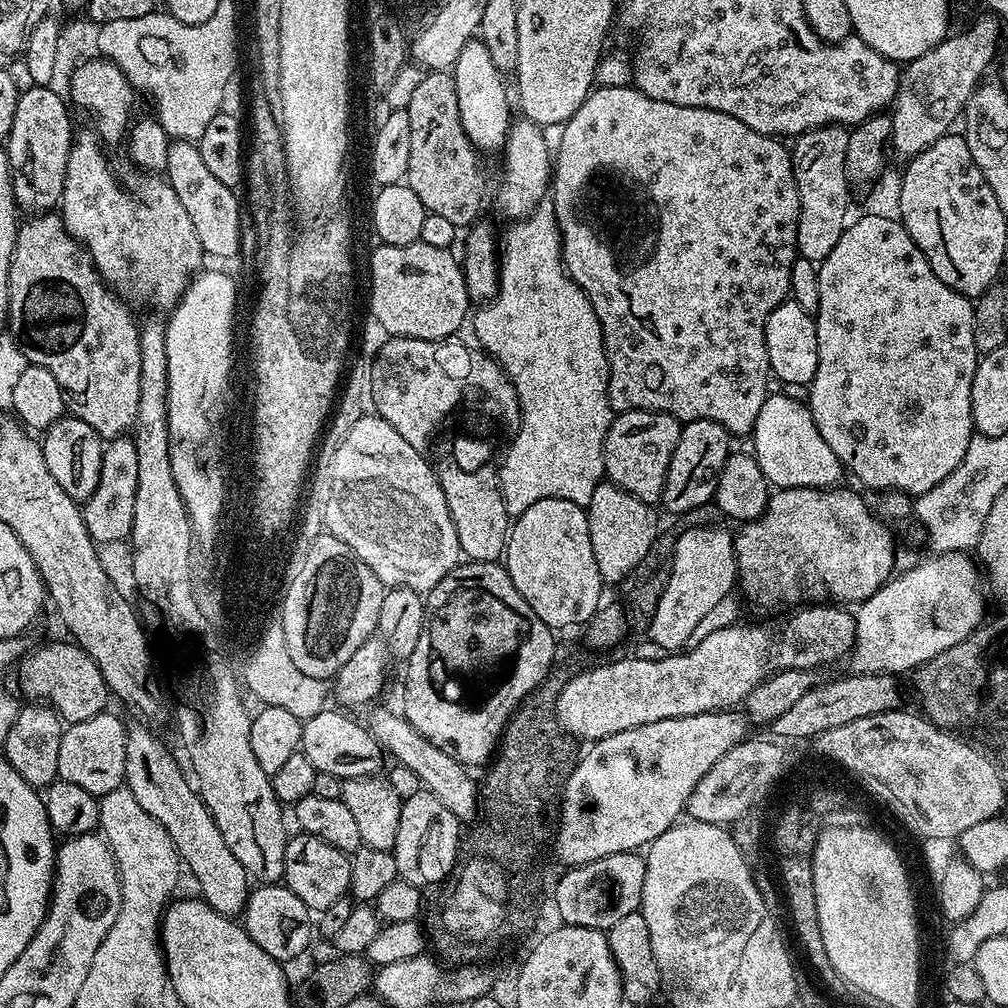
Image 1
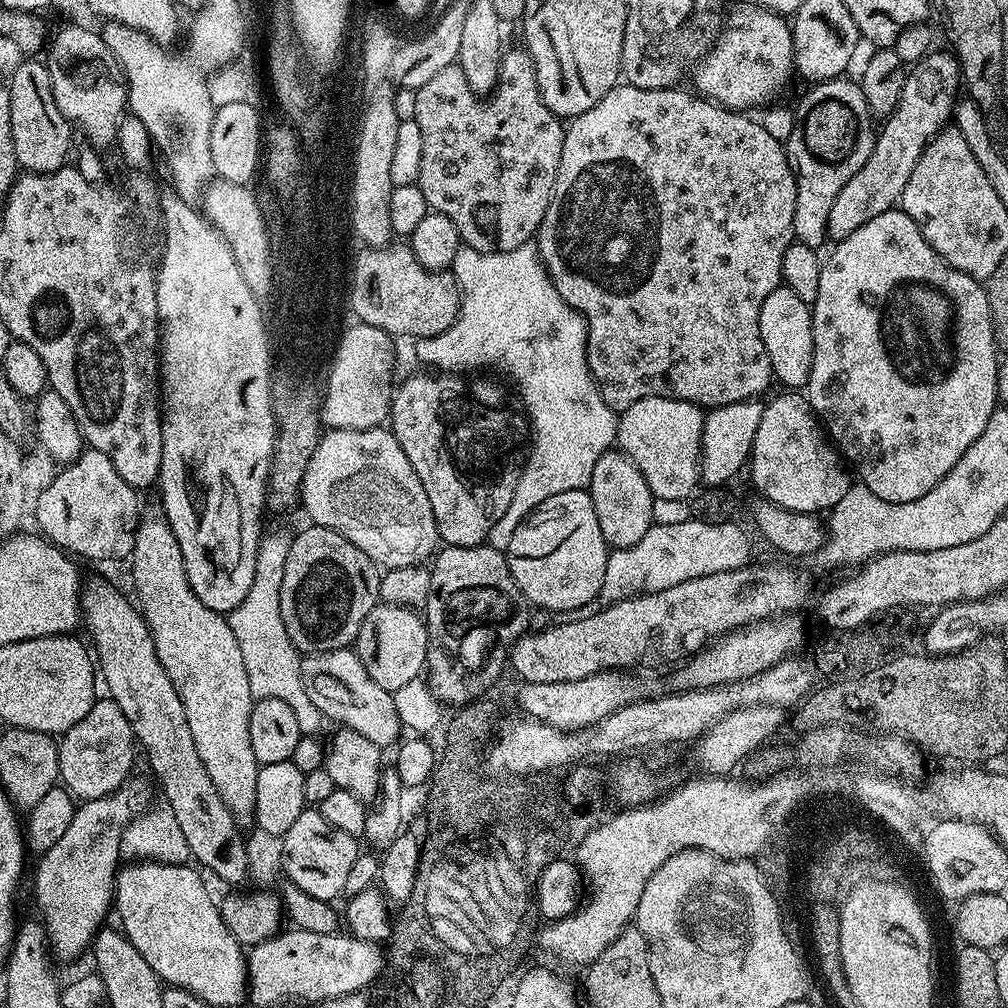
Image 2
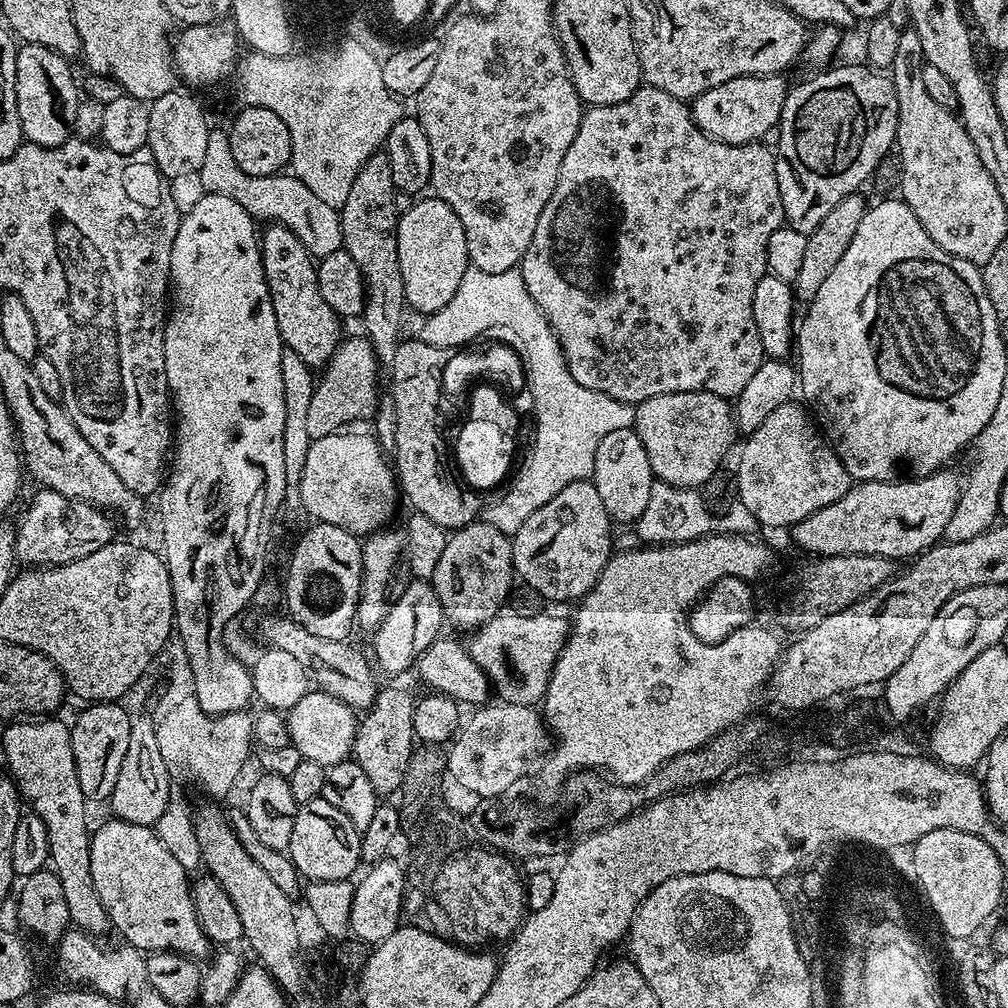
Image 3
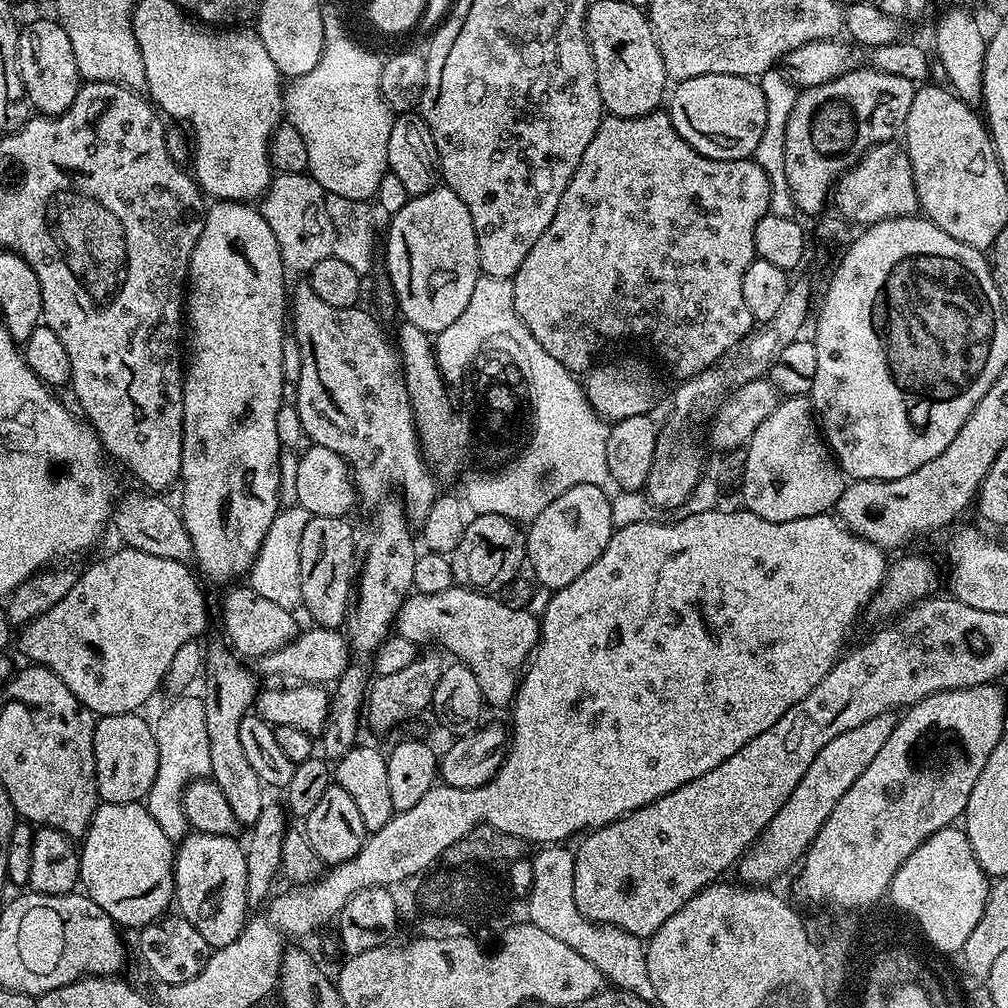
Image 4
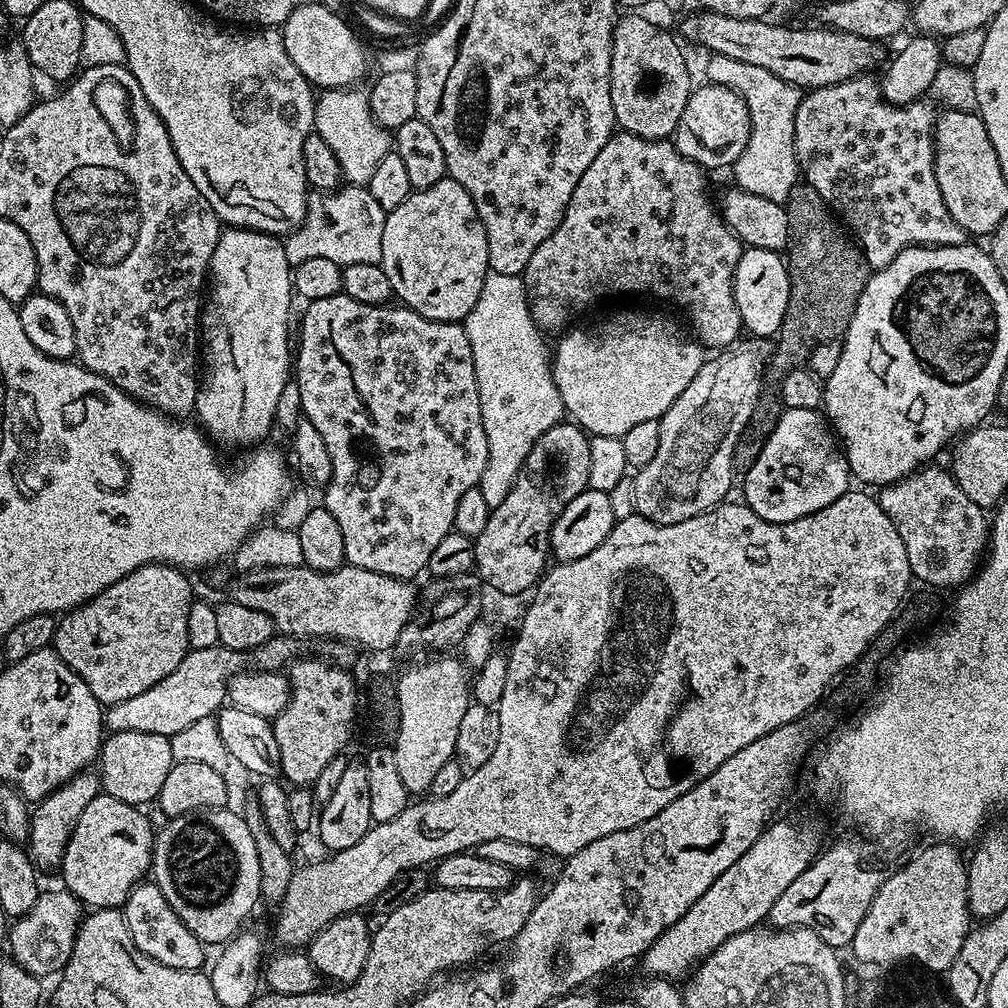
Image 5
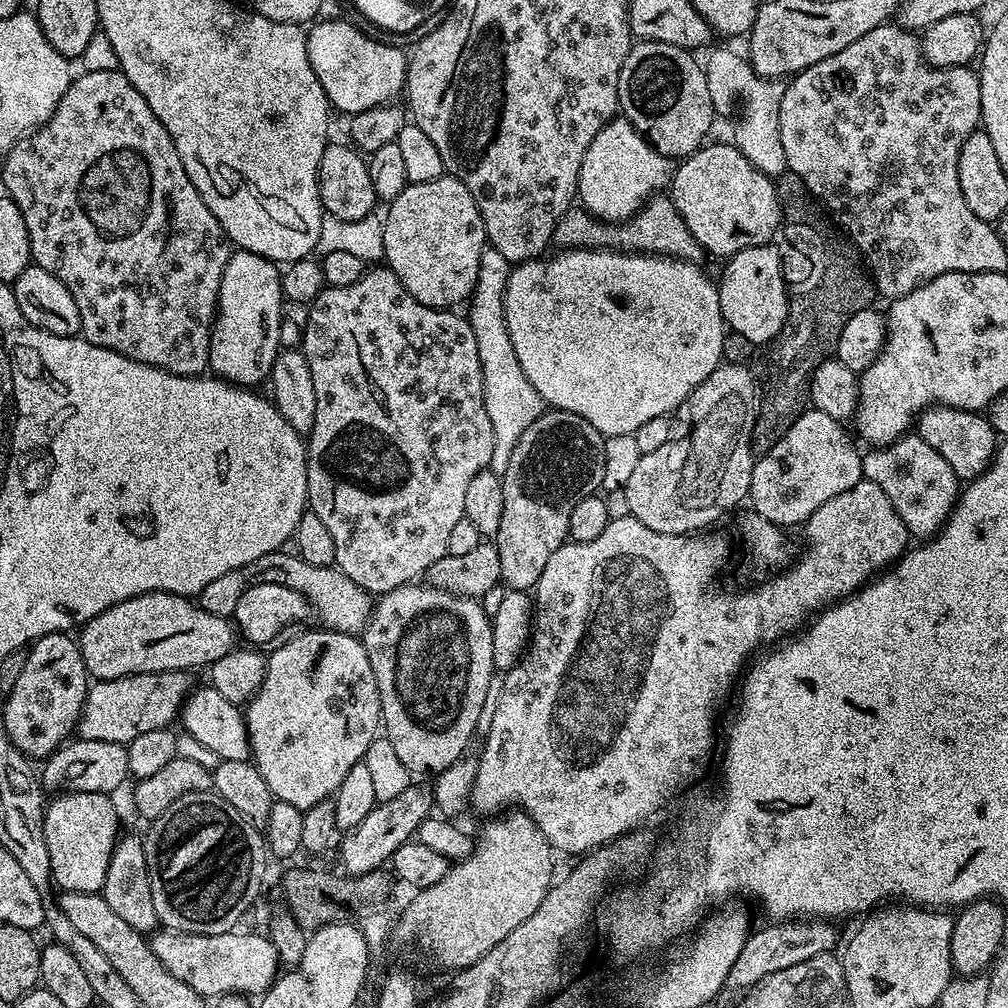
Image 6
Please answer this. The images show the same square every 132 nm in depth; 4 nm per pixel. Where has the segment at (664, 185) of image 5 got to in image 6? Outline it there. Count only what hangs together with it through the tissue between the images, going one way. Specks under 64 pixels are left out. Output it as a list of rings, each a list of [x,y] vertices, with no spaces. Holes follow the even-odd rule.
[[[657,194],[629,220],[620,223],[597,220],[585,212],[583,207],[573,207],[558,222],[555,243],[569,248],[597,248],[599,250],[619,250],[624,254],[655,254],[670,256],[680,262],[696,262],[702,256],[700,243],[690,234],[682,214],[674,206],[671,198]]]

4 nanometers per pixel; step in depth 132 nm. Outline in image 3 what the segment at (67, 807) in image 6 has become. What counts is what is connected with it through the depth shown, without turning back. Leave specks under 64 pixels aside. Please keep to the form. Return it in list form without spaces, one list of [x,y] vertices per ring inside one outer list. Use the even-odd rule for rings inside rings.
[[[109,819],[109,824],[104,824],[100,829],[92,832],[92,849],[90,850],[90,874],[94,878],[94,890],[98,890],[98,898],[102,898],[102,906],[106,906],[108,918],[113,929],[117,928],[121,932],[123,939],[127,943],[133,944],[135,948],[139,948],[145,954],[154,952],[180,952],[184,956],[193,958],[201,958],[210,949],[210,941],[204,934],[204,930],[200,925],[200,918],[196,913],[196,903],[193,900],[193,885],[188,884],[189,869],[182,866],[179,856],[170,854],[170,850],[166,850],[166,846],[158,838],[158,834],[147,824],[127,824],[125,820]]]

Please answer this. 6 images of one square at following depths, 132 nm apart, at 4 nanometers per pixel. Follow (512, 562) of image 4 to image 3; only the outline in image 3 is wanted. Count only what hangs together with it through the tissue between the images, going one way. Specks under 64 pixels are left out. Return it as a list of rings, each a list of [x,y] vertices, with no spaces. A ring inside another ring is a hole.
[[[473,522],[465,528],[455,529],[446,542],[446,550],[442,550],[442,558],[438,558],[438,566],[434,566],[431,585],[441,600],[443,619],[453,620],[460,628],[475,630],[490,622],[495,616],[505,611],[504,603],[508,600],[508,591],[514,581],[512,567],[512,541],[502,530],[494,530],[494,526],[483,522]]]

